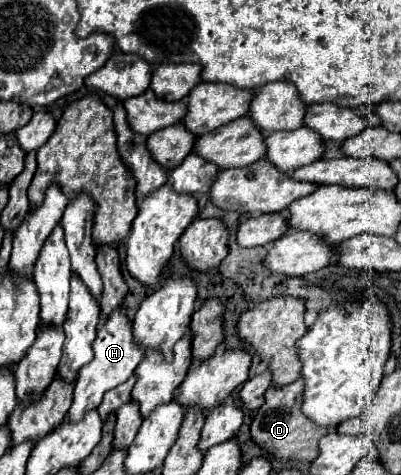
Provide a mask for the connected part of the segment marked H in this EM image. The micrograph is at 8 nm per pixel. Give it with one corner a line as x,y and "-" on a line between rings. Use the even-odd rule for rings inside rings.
118,306
98,328
98,336
92,342
92,350
94,350
94,358
80,368
78,378
76,378
76,388
74,388
74,402
72,408
68,412
68,418
72,422
78,422
84,412
98,408
102,402
102,396
116,388
118,384
126,382
130,374
134,374
134,368
138,366
138,362
144,358
144,350
142,346
134,340
132,336
132,320
126,314
126,308

